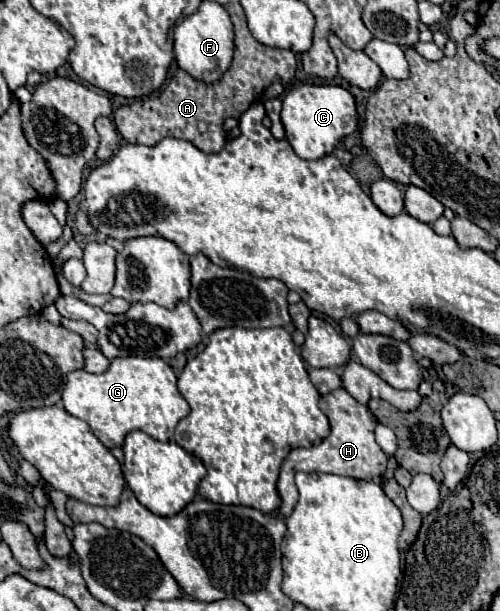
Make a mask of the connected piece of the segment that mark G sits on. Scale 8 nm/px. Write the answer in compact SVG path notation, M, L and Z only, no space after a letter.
M118 357L112 359L108 371L96 375L84 369L68 373L62 393L64 409L88 423L92 433L108 447L120 447L128 431L140 429L154 439L172 441L174 429L182 417L190 413L190 405L176 387L174 369L158 357Z

